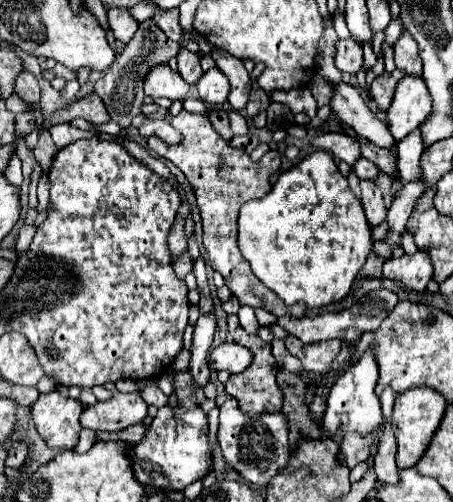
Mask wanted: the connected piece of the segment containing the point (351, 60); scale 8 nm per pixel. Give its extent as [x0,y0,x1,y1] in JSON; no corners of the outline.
[335,39,363,75]

